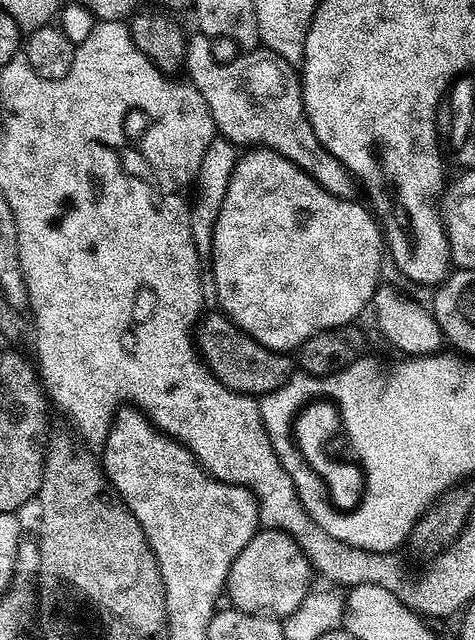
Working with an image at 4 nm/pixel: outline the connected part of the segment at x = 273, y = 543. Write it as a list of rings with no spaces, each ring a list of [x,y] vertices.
[[[260,528],[245,543],[245,551],[233,559],[225,586],[225,597],[234,608],[246,613],[256,613],[266,617],[286,619],[293,615],[307,593],[313,589],[311,584],[313,570],[309,559],[301,551],[293,538],[276,529]]]

